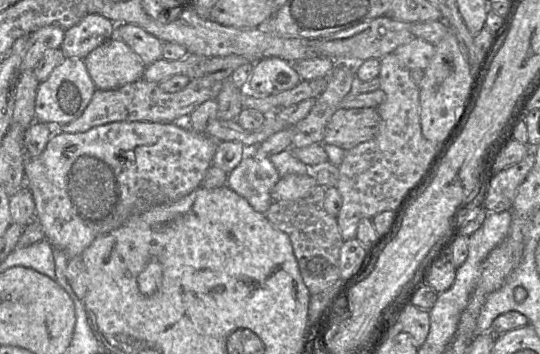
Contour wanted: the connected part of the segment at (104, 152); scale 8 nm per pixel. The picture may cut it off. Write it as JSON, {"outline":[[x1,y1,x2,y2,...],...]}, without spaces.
{"outline":[[111,122,80,133,55,133,44,151,36,158,25,161,26,186,30,189,36,207,36,219,44,229,45,239,64,251,69,258,79,256,100,235,109,233,124,224,130,217,155,206,169,204,188,195,201,185,207,169,212,164,219,141,205,134,192,131,184,123]]}

